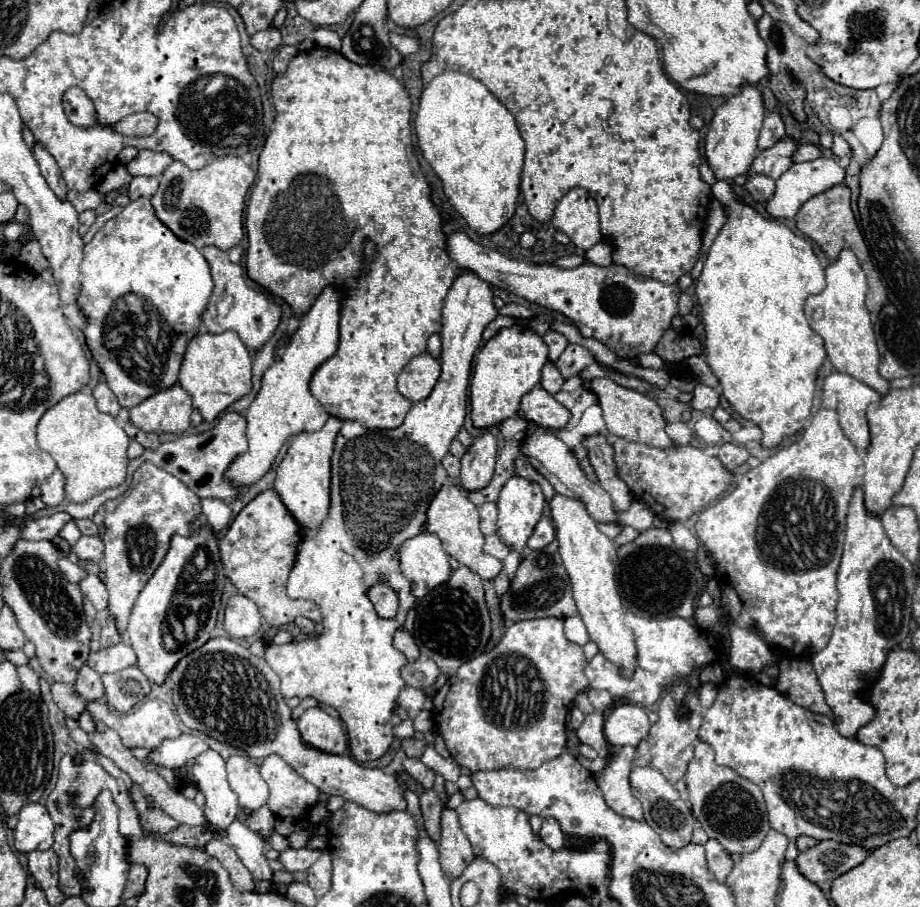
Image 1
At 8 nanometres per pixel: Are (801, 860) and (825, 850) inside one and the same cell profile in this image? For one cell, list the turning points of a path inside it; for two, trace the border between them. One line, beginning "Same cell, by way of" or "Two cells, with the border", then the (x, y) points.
Same cell, by way of (813, 855)

